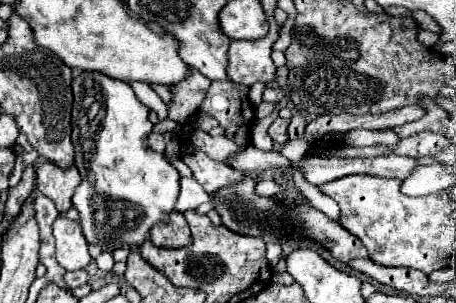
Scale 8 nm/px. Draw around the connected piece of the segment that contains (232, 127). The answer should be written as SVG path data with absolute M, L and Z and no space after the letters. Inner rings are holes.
M212 82L200 112L214 116L226 130L226 138L240 146L250 144L250 130L254 124L254 110L246 96L246 86L236 86L232 82Z

